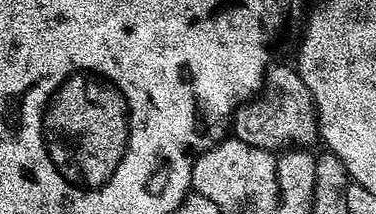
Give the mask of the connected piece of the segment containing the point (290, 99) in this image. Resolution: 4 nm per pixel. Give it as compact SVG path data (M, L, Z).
M270 65L265 71L265 84L259 93L242 102L231 119L232 137L255 148L280 152L286 148L313 148L318 145L317 109L307 84L292 65Z

